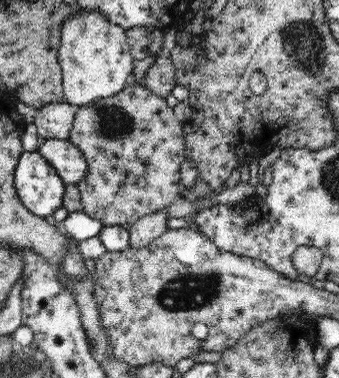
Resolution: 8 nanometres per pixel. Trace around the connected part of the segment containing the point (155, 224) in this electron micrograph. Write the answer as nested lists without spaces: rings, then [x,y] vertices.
[[[165,210],[146,214],[130,226],[130,247],[149,246],[156,238],[168,231],[167,222],[170,217]]]

